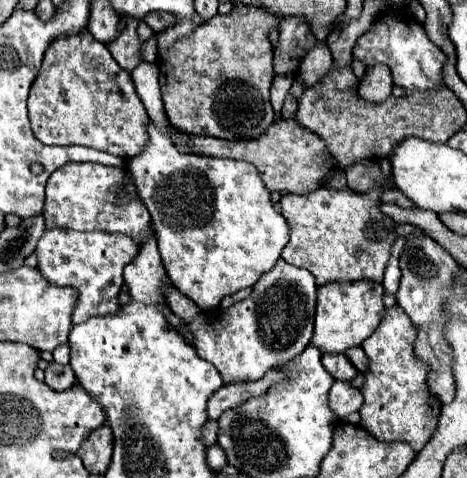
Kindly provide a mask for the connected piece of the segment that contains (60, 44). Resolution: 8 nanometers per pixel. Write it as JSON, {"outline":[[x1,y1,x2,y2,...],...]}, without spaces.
{"outline":[[89,32,57,38,49,44,41,72,31,86,27,108,33,132,43,144,81,144,129,160,141,154,149,142,149,116,135,92,131,74]]}

